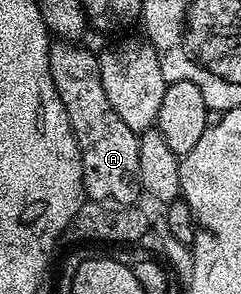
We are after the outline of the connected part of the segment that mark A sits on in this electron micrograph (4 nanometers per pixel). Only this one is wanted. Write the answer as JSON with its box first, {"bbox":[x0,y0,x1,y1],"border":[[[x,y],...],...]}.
{"bbox":[49,42,141,205],"border":[[[75,42],[52,43],[49,70],[79,147],[86,199],[134,205],[135,199],[141,196],[140,137],[117,116],[116,110],[109,104],[102,86],[99,56],[79,47],[83,46]]]}

